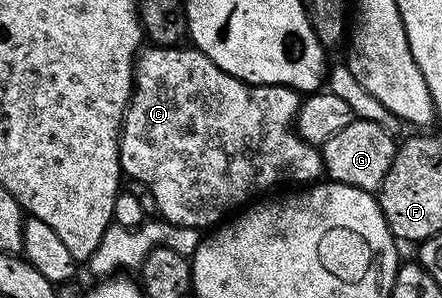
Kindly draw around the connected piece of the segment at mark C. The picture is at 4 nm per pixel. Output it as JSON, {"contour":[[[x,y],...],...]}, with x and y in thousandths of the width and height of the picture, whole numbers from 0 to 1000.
{"contour":[[[335,158],[310,188],[299,329],[281,379],[281,419],[271,430],[271,564],[278,591],[283,597],[301,594],[312,617],[328,621],[335,631],[335,648],[344,658],[344,674],[353,685],[362,708],[360,725],[369,738],[412,762],[471,775],[495,758],[527,708],[559,691],[572,668],[597,654],[586,654],[586,648],[597,648],[604,634],[620,631],[622,621],[643,621],[649,607],[663,607],[670,617],[663,624],[695,628],[722,611],[735,591],[733,537],[724,530],[722,497],[704,487],[699,473],[683,470],[670,446],[670,379],[679,366],[683,336],[681,315],[672,302],[652,299],[643,285],[566,285],[559,272],[541,272],[529,252],[502,238],[502,225],[486,218],[450,164],[441,158],[416,161]]]}

